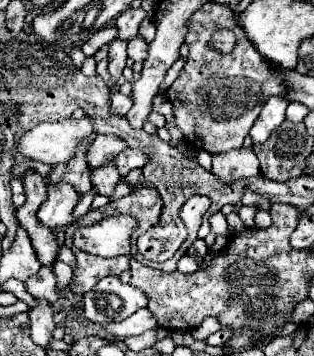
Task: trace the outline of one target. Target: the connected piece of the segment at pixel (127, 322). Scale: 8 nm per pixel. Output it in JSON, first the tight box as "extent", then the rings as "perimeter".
{"extent":[103,308,157,340],"perimeter":[[[141,308],[137,310],[133,316],[121,320],[121,322],[111,322],[111,324],[105,324],[103,328],[113,334],[115,338],[123,340],[127,336],[137,336],[137,334],[143,334],[145,330],[149,328],[155,328],[157,326],[157,320],[153,318],[153,314],[149,314],[147,308]]]}

